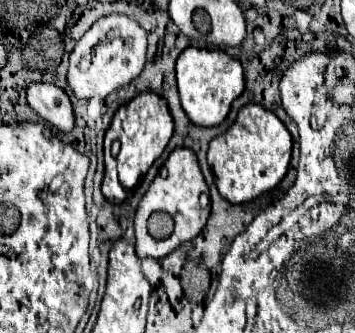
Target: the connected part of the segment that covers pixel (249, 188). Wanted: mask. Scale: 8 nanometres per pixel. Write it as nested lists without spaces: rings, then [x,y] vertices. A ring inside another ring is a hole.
[[[247,104],[239,110],[235,124],[211,140],[207,162],[215,174],[219,194],[231,204],[245,204],[273,190],[287,174],[291,160],[291,134],[285,124],[259,104]]]

